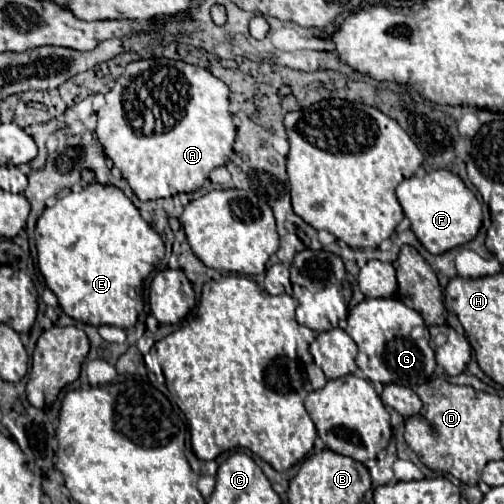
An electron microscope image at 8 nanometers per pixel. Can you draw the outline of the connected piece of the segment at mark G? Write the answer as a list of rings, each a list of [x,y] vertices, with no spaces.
[[[365,298],[349,312],[347,322],[349,318],[351,324],[347,326],[347,334],[359,346],[357,366],[363,370],[365,378],[381,384],[401,382],[409,388],[431,378],[435,370],[435,356],[429,346],[429,330],[413,308],[393,298]]]

